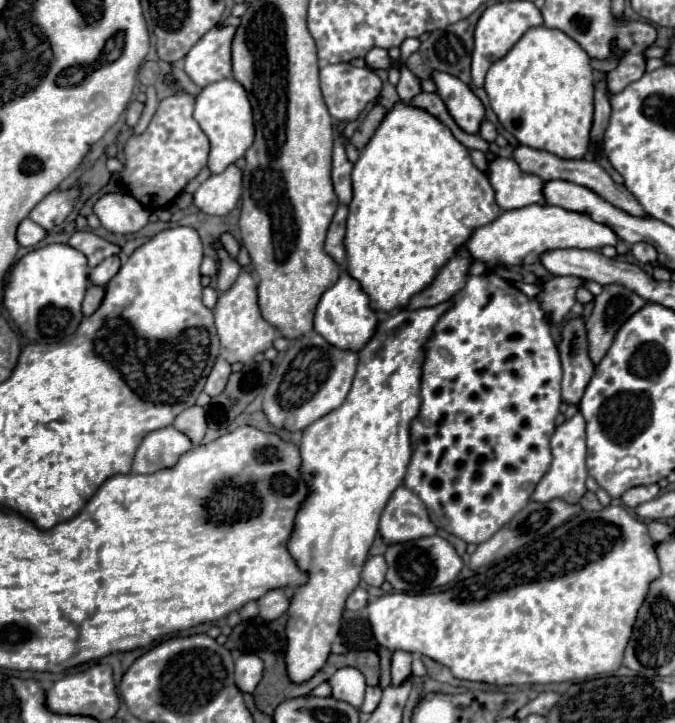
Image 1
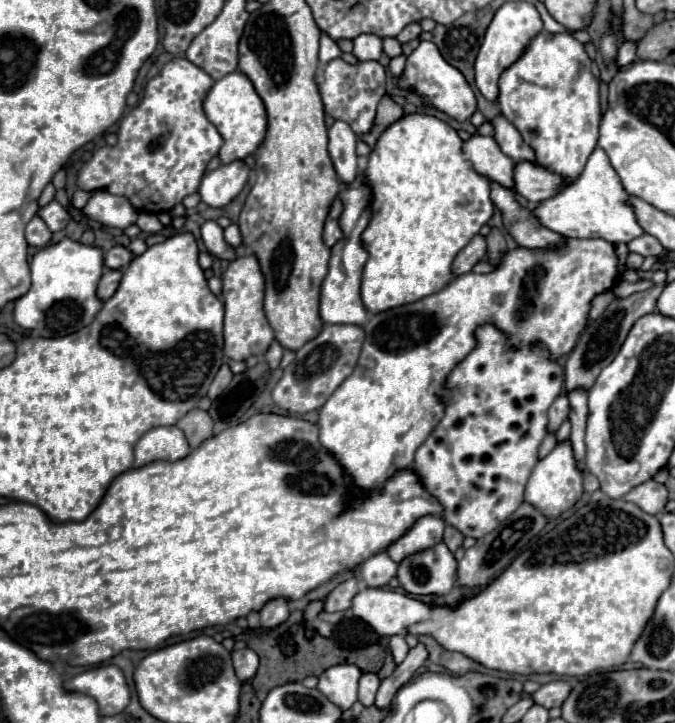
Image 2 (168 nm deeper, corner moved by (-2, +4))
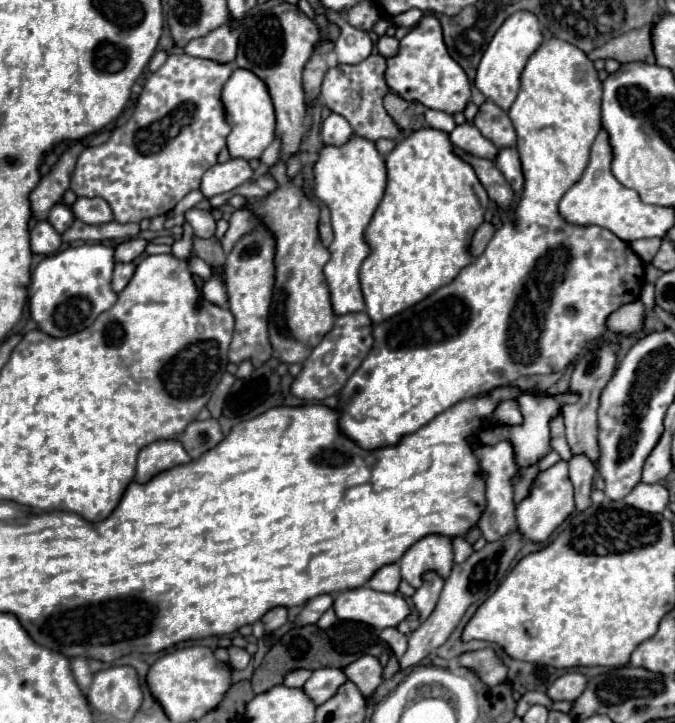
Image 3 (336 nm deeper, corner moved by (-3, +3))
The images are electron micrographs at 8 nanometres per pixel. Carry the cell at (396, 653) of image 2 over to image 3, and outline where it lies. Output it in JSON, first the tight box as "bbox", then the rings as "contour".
{"bbox":[379,628,407,658],"contour":[[[383,628],[379,632],[379,636],[381,636],[381,640],[385,640],[391,646],[391,650],[395,652],[397,658],[401,658],[405,654],[405,650],[407,650],[407,636],[401,634],[397,628]]]}

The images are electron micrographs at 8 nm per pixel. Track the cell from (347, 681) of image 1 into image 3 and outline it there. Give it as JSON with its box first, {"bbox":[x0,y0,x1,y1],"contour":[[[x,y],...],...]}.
{"bbox":[303,668,345,706],"contour":[[[321,668],[311,674],[311,678],[303,684],[303,692],[317,704],[321,706],[327,702],[331,696],[337,694],[337,688],[345,682],[345,674],[337,668]]]}

